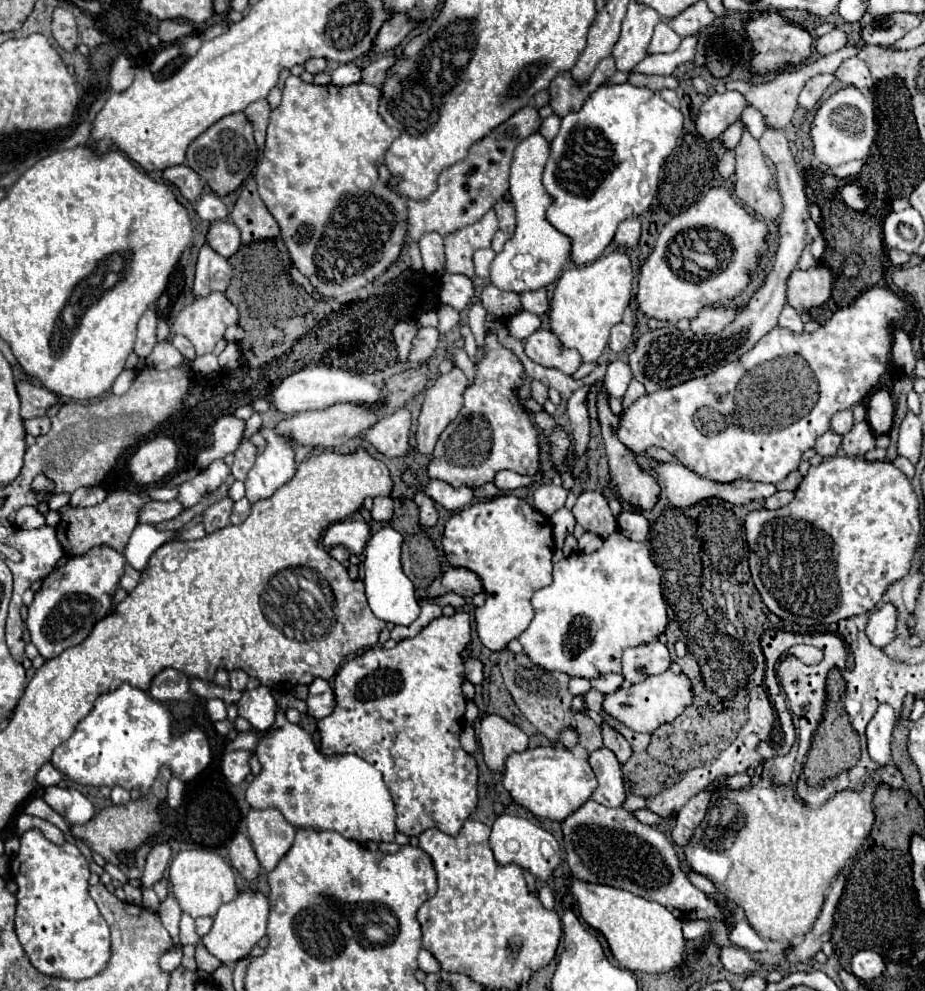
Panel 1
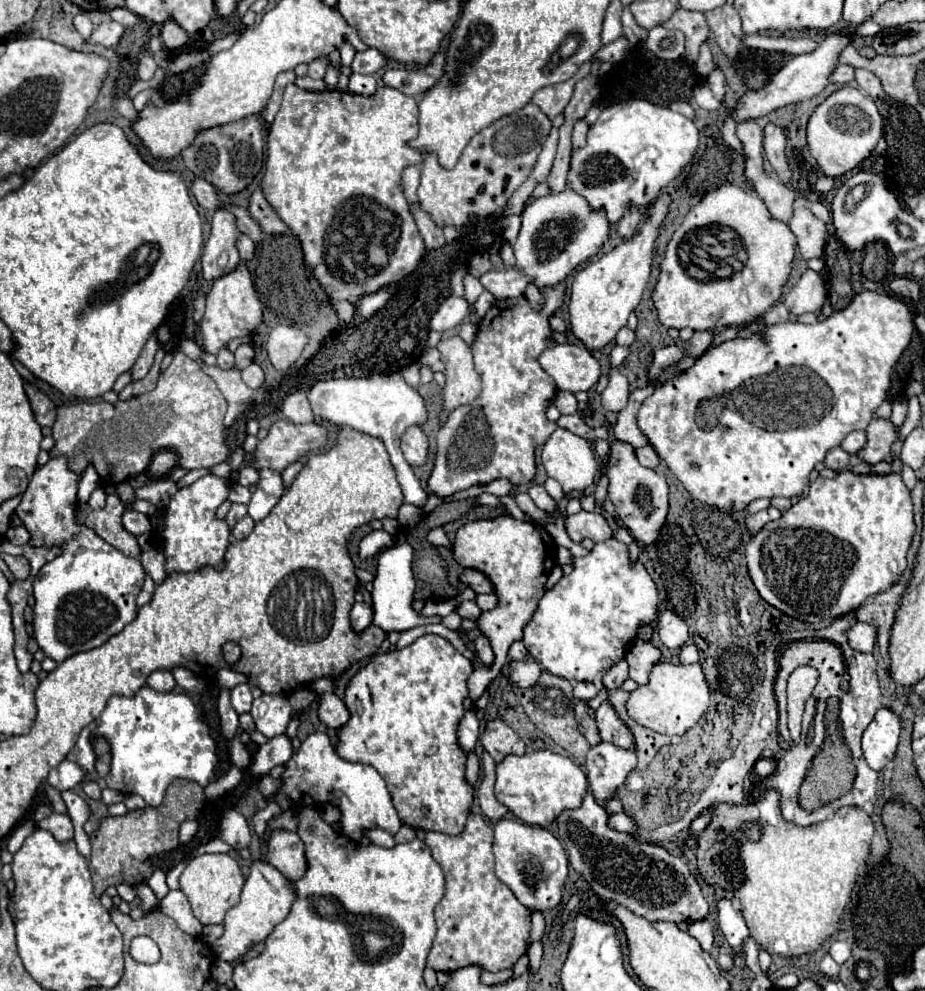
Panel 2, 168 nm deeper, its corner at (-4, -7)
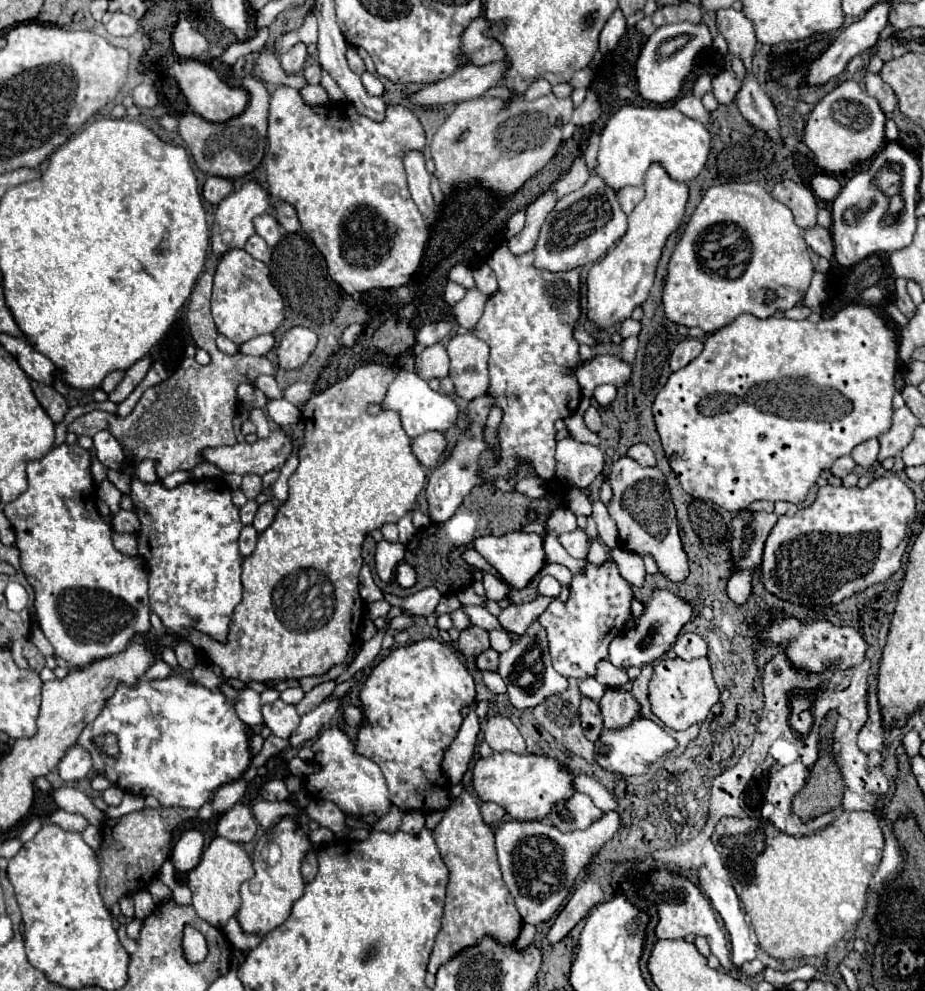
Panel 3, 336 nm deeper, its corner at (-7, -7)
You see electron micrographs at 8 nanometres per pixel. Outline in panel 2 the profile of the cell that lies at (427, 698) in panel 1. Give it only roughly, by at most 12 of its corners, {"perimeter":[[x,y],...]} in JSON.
{"perimeter":[[423,635],[345,689],[337,755],[403,825],[465,829],[471,661]]}

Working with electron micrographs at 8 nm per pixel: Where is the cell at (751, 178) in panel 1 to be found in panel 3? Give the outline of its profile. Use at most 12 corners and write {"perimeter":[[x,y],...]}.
{"perimeter":[[782,181],[772,197],[790,207],[796,225],[816,225],[814,193],[794,181]]}

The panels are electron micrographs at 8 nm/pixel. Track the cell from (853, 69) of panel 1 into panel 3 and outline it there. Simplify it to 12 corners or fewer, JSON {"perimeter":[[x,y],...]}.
{"perimeter":[[866,75],[866,91],[886,115],[898,107],[896,95],[880,75]]}

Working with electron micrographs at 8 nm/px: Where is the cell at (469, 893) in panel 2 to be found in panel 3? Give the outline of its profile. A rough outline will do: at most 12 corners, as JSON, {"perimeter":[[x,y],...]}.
{"perimeter":[[464,791],[434,829],[450,883],[430,973],[522,929],[494,831]]}

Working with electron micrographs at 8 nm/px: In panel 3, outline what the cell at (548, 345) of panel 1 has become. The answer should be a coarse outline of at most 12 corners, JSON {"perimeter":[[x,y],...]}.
{"perimeter":[[598,355],[576,369],[582,395],[602,383],[622,387],[632,365]]}

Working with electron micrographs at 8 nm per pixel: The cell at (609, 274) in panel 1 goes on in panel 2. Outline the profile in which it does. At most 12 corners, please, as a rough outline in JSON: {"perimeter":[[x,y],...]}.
{"perimeter":[[671,199],[639,233],[581,269],[569,323],[589,349],[627,325],[651,275]]}

